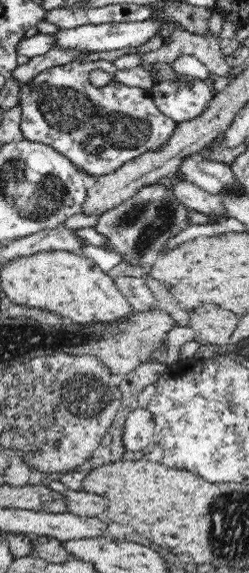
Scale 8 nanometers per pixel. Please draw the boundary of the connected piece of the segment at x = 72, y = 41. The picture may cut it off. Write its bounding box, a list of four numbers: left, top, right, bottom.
[53,20,165,52]

